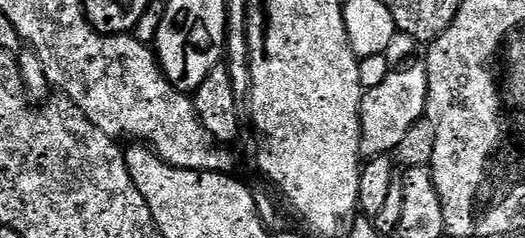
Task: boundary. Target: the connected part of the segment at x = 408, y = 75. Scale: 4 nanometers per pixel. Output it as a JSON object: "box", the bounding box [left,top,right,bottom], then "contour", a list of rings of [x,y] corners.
{"box":[360,65,428,158],"contour":[[[408,65],[405,69],[389,72],[388,78],[378,87],[367,90],[360,101],[360,151],[365,158],[383,157],[397,152],[399,144],[405,138],[406,133],[418,123],[428,108],[428,66]]]}

